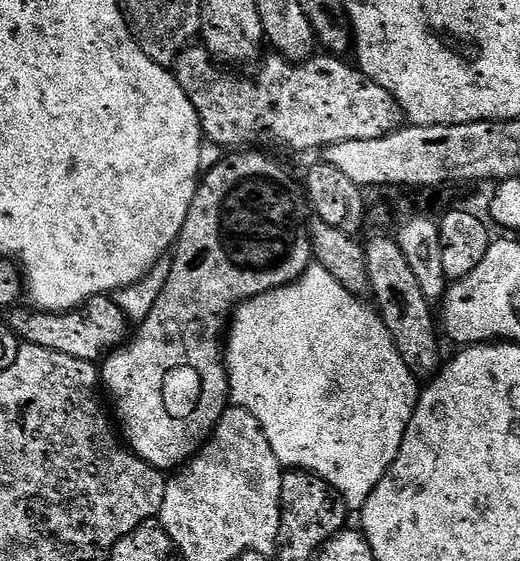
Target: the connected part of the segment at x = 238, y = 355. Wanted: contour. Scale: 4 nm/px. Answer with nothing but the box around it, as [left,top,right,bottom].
[225,263,421,510]

